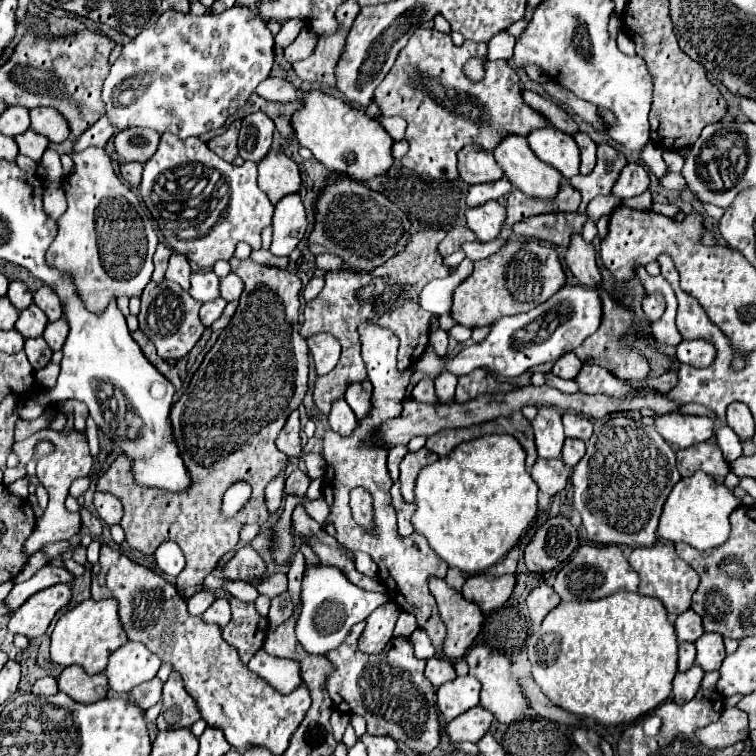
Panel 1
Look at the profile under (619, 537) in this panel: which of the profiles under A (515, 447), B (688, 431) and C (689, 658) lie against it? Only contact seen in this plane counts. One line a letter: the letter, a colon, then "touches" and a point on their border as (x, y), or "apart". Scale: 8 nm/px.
A: apart
B: touches (663, 439)
C: apart

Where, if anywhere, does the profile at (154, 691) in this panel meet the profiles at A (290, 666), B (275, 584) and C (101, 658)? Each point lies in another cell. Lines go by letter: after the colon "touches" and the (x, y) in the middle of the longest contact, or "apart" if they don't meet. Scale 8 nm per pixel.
A: apart
B: apart
C: apart

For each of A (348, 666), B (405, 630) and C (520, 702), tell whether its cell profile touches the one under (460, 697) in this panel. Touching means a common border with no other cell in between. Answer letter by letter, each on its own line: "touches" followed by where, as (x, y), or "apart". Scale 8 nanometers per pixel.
A: touches (436, 701)
B: apart
C: touches (480, 686)

